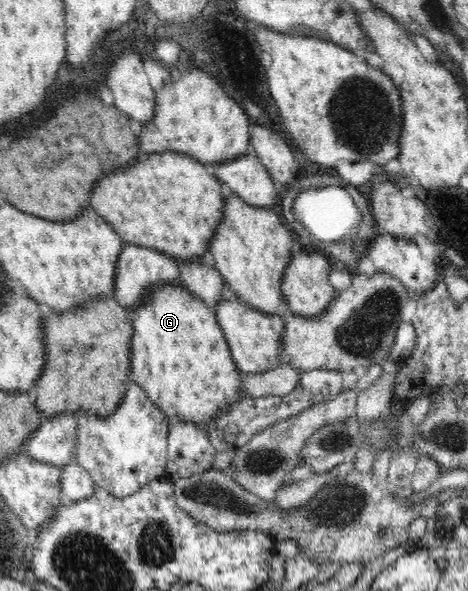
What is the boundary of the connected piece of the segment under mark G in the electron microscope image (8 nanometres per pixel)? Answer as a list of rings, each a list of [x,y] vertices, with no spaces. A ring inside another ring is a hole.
[[[179,284],[155,286],[142,302],[135,311],[128,312],[133,326],[130,379],[145,390],[153,405],[163,410],[168,418],[191,421],[199,427],[203,422],[214,420],[242,397],[249,396],[244,392],[240,380],[242,374],[234,364],[229,344],[212,307]]]

